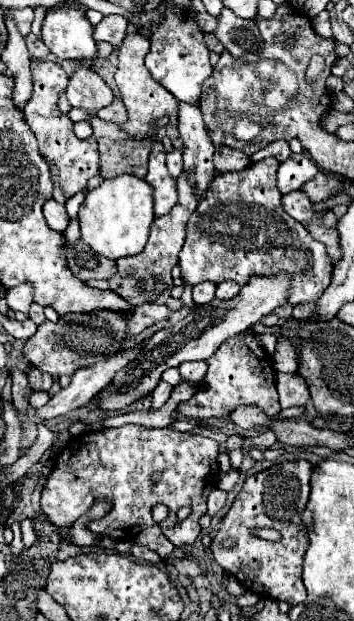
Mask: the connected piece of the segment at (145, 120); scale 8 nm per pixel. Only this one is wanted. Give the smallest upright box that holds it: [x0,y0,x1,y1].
[91,32,179,140]

